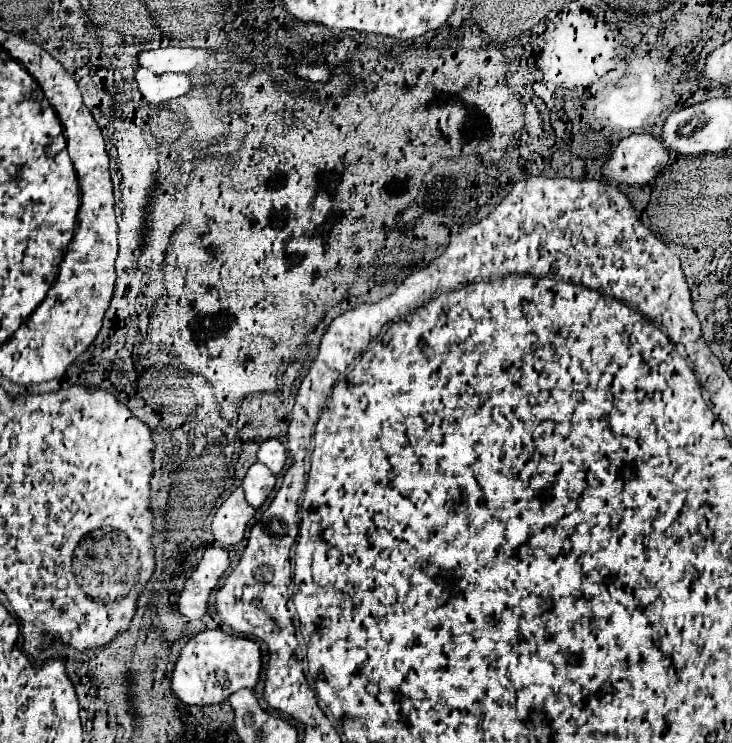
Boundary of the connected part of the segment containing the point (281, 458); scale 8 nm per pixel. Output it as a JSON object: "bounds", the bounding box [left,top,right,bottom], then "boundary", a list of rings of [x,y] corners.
{"bounds":[258,438,286,474],"boundary":[[[268,438],[268,440],[260,442],[258,462],[262,462],[264,466],[268,466],[270,472],[278,474],[284,468],[284,464],[286,464],[286,448],[280,444],[280,440]]]}

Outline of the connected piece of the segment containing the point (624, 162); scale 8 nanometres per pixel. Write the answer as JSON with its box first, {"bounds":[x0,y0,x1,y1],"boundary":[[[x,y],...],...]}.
{"bounds":[600,134,668,186],"boundary":[[[652,134],[622,138],[604,162],[600,174],[606,182],[646,186],[668,164],[668,150]]]}

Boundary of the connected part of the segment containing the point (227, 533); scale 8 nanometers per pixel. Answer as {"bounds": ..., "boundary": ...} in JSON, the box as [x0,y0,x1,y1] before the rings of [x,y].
{"bounds":[212,488,254,546],"boundary":[[[236,488],[218,508],[212,520],[212,536],[218,536],[222,546],[234,546],[244,538],[246,526],[252,522],[254,508],[246,504],[244,490]]]}

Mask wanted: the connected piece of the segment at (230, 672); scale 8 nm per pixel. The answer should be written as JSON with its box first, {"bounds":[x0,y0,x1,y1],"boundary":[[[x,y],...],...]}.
{"bounds":[170,630,262,706],"boundary":[[[204,630],[184,644],[180,658],[174,666],[170,688],[178,700],[194,706],[218,704],[232,692],[254,688],[262,666],[260,648],[254,640],[244,636],[226,634],[224,630]]]}

